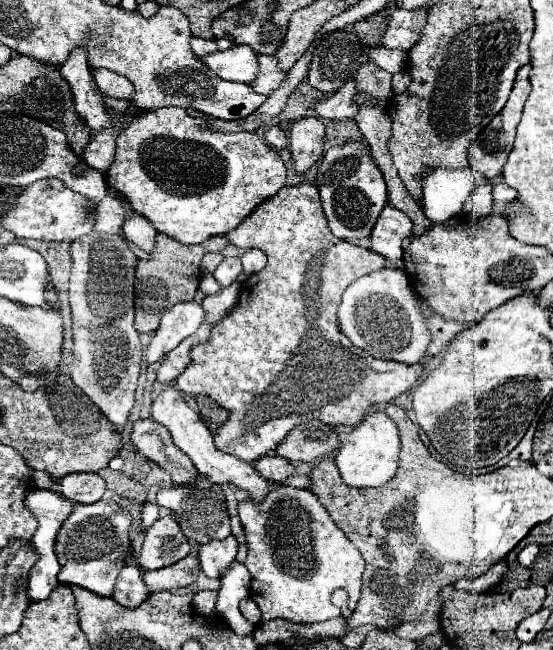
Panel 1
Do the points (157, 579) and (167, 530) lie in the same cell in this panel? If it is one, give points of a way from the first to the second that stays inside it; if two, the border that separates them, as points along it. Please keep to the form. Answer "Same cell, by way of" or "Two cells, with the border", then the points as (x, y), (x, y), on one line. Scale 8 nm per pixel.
Two cells, with the border (143, 571), (159, 570), (174, 564), (174, 562), (179, 562), (191, 552), (193, 547)

